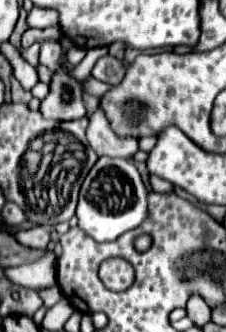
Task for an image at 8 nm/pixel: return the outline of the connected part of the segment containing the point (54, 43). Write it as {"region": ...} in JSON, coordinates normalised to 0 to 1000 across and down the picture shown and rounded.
{"region":[[[190,120],[173,187],[217,211],[252,211],[270,193],[270,133],[261,120]]]}

